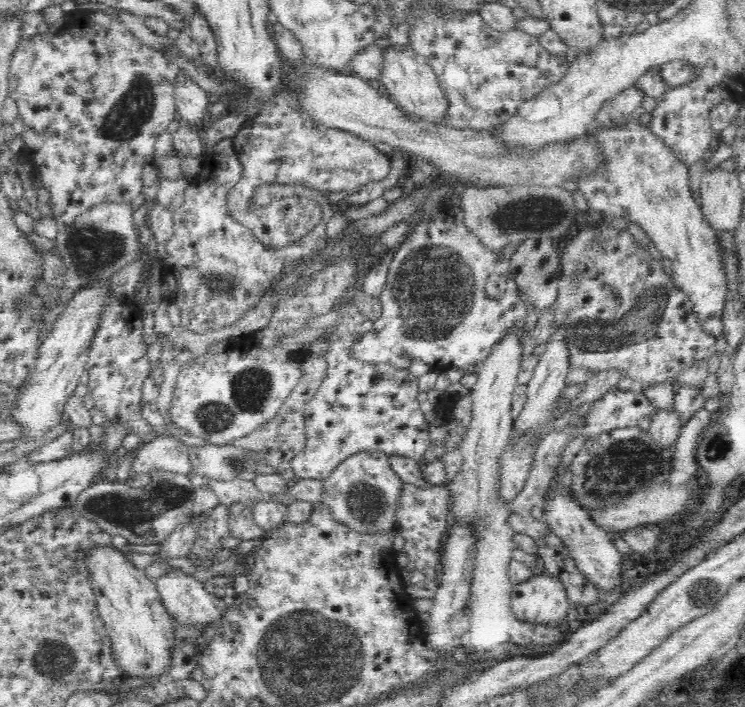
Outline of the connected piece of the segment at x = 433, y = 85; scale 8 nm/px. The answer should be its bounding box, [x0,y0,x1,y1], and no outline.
[379,44,449,122]

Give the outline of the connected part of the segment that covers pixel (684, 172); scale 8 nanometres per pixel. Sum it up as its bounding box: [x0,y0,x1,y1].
[576,118,728,340]

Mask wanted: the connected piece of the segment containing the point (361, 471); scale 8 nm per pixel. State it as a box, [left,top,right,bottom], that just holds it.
[318,451,404,534]

